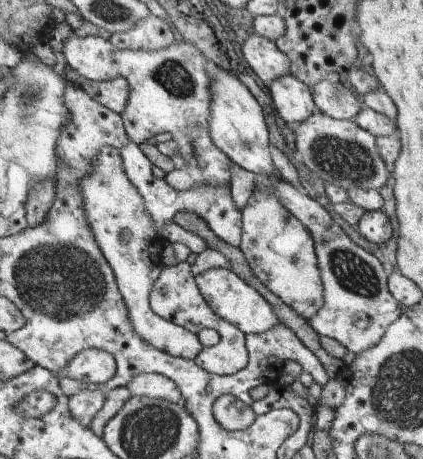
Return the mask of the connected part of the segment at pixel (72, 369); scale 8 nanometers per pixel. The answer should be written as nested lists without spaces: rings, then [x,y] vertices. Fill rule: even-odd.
[[[95,348],[84,349],[75,355],[59,377],[69,377],[84,384],[105,383],[116,372],[115,358],[110,353]]]

